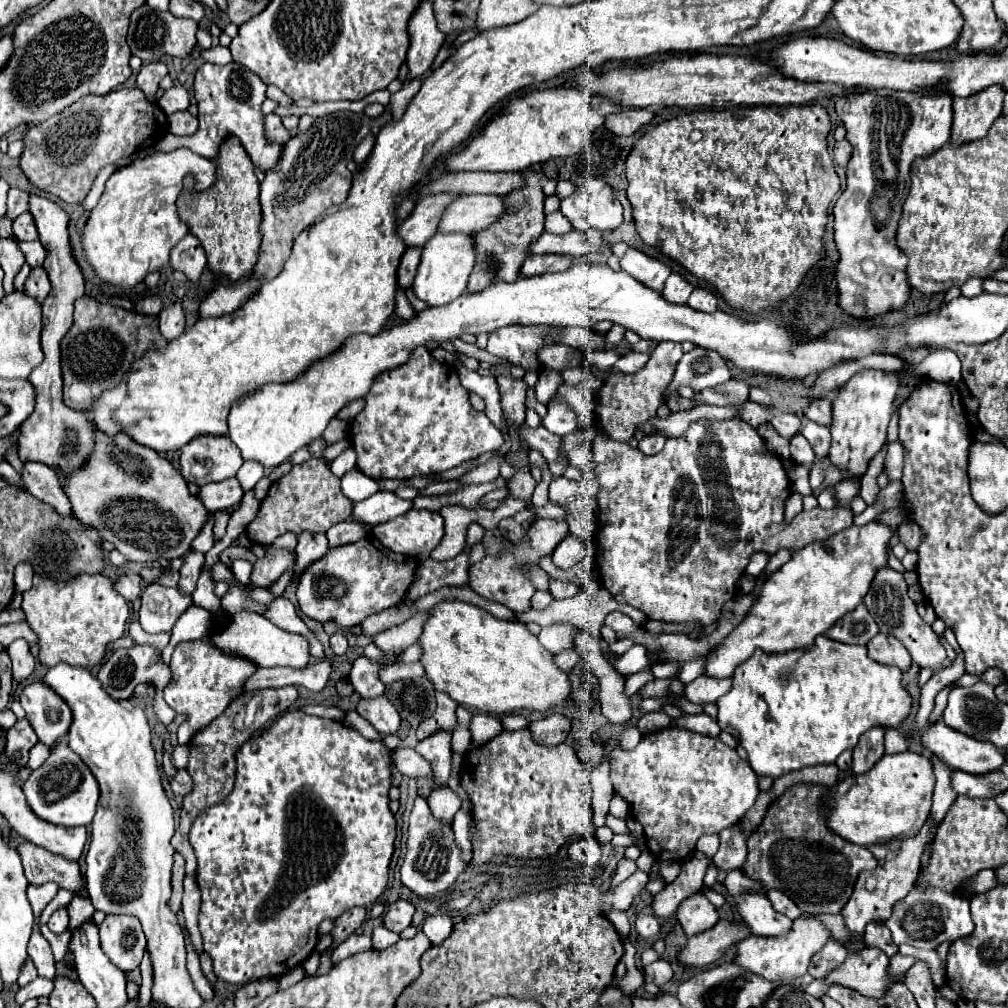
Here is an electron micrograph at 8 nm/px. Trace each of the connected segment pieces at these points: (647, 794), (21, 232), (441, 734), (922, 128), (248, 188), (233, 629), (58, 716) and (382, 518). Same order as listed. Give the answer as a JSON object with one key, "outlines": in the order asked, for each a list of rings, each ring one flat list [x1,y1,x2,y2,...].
{"outlines":[[[665,729,655,735,645,735,633,751,617,747,611,753,611,781,615,791,629,801,633,819,643,825,647,847,657,861,681,861,689,857,701,835,719,833,735,825,759,795,755,771,733,747,727,747,721,739,685,729]],[[23,213,15,219,13,223,13,233,17,235,19,241,35,241,39,239,39,233,37,233,37,227,35,227,35,221,29,213]],[[435,731,427,739,419,741,415,751,433,765,433,781,439,785,447,785,451,771,451,731]],[[859,87,865,93,853,93,851,97,833,95,837,115,841,117,847,129,847,141,853,143,853,155,847,163,847,189,839,197,833,215,835,215,835,243,839,249,837,263,837,287,839,287,839,305,855,317,881,317,887,311,897,311,909,299,909,281,905,275,907,257,899,251,895,243,895,231,901,215,901,205,909,191,909,171,911,163,917,157,931,155,949,141,951,123,953,123,953,97,945,91,931,89,923,93,907,91,871,91]],[[223,139,219,155,211,161,215,163,215,183,203,191,195,191,195,177,187,175,187,179,183,181,185,191,177,199,177,209,189,231,201,241,207,253,209,269,217,275,223,273,229,281,237,281,245,277,255,265,257,249,261,243,259,181,253,173,251,159,247,159,247,153,243,151,243,147,239,147,239,139]],[[241,611,233,615,233,623,231,627,223,627,222,629,212,632,211,643,221,647,227,653,235,653,235,655,243,655,247,659,251,659,253,663,257,663,259,667,307,667,307,663,311,661,309,655,309,641,299,635,299,633,291,633,285,629,279,629,277,625,269,623,263,615,255,615,255,611]],[[43,681,23,687,19,701,27,711,27,719,37,737,45,745,53,745,67,737,71,725,71,709,67,703]],[[377,491,365,501,353,503,351,517,367,525,379,525,407,513,409,509,411,509,411,501,399,499,395,493,389,491]]]}

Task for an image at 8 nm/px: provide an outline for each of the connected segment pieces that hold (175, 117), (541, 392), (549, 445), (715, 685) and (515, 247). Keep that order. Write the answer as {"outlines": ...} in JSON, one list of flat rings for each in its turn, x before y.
{"outlines":[[[189,111,171,113,171,115,167,115,167,121,169,121,169,129,173,135,187,137,197,131,197,117,193,117]],[[547,369,543,373,539,373,539,383,535,387,535,399,539,399,539,403,547,403,551,399,551,395,559,389,559,385,563,383,563,377,559,371]],[[523,423,523,427,519,427,519,437,523,439,523,443,527,443,529,449,537,449,547,461,555,461,559,457,561,437,549,433,543,425,533,429,527,423]],[[699,675,685,687,685,697,691,703,715,703,721,695,731,689,731,677,715,679,707,675]],[[525,169,521,175,523,175,523,187,517,187,515,191,501,195,501,199,505,203,505,211,503,211,501,219,491,223,491,227,473,233,477,257,475,257,475,267,469,275,469,285,467,285,469,293,477,293,477,291,481,291,481,289,485,289,497,281,519,279,521,277,521,265,529,257,527,255,527,243,531,243,531,239,539,239,539,235,545,231,545,227,543,227,545,195,543,195,543,187,541,187,545,173]]]}

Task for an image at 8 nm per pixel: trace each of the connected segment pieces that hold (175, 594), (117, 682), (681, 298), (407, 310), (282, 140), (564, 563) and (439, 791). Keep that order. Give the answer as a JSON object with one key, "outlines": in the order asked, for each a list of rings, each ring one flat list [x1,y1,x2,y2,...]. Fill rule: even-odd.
{"outlines":[[[149,585,141,597,139,623,147,633,172,631,182,613,193,603,191,596,183,596,175,588]],[[133,645,129,649,115,649,113,655,101,665,99,681,113,699,129,699,139,683,153,681,161,691,171,679,171,671,161,663,153,647]],[[671,273,671,277,667,279,667,283,665,283,665,287,663,287,663,297,667,299,667,301,671,301,671,303,687,303,687,299,689,299,689,295,691,295,691,291,693,291,695,287,681,275,681,273]],[[397,285,397,295,395,295,395,297,397,297,397,299,395,299,395,313,405,320,411,320,411,317,415,315,415,309,413,309,413,305,409,303,409,299,405,297,405,293,403,293,403,289,401,289,399,285]],[[267,115,267,117,265,117,265,137,267,137,269,143,285,145,291,135,289,135,289,131,283,127,283,123,281,123,281,119,279,119,277,115]],[[567,535,553,551,553,563,559,569,569,569,577,563,581,563,587,555,591,555,589,547,575,535]],[[435,787,427,798,431,813,443,821,451,821,453,815,459,811,461,801,449,787]]]}

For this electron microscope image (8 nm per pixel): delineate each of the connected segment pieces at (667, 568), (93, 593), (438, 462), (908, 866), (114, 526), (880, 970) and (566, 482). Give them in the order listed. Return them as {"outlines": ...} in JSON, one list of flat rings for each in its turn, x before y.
{"outlines":[[[699,419,695,423,691,423,691,427,681,435,681,437,671,437,667,439,665,447,661,453,657,455,643,455,639,449,633,449,629,443,615,443,613,439,607,439,605,435,595,435,593,437,593,467,597,473,597,481,599,481,599,493,597,493,597,503,599,503,599,531,597,531,596,543,596,562,599,583,609,589,609,593,619,603,630,605,641,609,649,619,661,619,661,621,671,621,671,623,689,623,689,621,697,621,701,619,703,625,711,625,713,621,717,621,721,607,733,599,737,595,737,581,743,575,749,557,755,551,767,551,767,553,777,553,781,547,789,547,793,551,803,549,809,543,821,541,831,537,837,531,843,531,847,527,853,525,853,511,851,511,851,501,855,495,859,495,861,489,861,479,843,479,841,483,835,485,835,493,837,493,837,501,839,505,835,509,821,509,815,507,811,511,801,511,793,523,783,525,783,511,785,511,785,499,791,493,789,487,789,479,787,479,787,471,783,469,779,457,775,453,771,453,765,447,765,441,757,435,757,431,741,421,741,419,729,419,729,421,707,421,707,419]],[[33,575,33,587,23,593,21,609,39,637,39,659,47,667,57,663,97,665,105,655,107,643,123,635,129,619,127,601,115,591,115,581,105,575,75,575,69,581]],[[417,347,405,365,375,379,365,397,365,409,351,423,357,469,373,479,409,479,441,473,485,451,499,449,503,441,503,433,487,415,471,407,469,393,459,383,457,369,437,363,425,347]],[[929,817,925,821,923,829,911,839,893,839,891,843,875,843,875,845,867,847,873,853,873,857,879,861,879,865,873,871,859,873,855,891,853,891,849,903,841,911,841,915,845,917,845,923,851,931,863,933,865,925,869,921,885,921,891,915,893,905,897,901,901,901,913,889,915,879,919,875,919,867,921,867,921,857,923,857,927,845,935,839,935,831,937,831,937,825]],[[95,431,95,447,87,457,87,463,83,463,83,469,79,467,69,475,65,475,65,471,59,471,59,467,53,467,53,471,57,473,57,479,73,505,73,515,81,523,95,527,95,531,99,531,99,537,111,541,115,549,127,557,127,561,151,565,161,557,181,557,191,547,191,541,197,537,201,525,207,519,205,507,197,497,189,493,185,479,173,467,173,463,153,449,135,443,125,431,119,431,115,435]],[[865,947,865,951,861,951,861,953,851,953,851,959,847,959,839,969,829,973,827,981,829,981,829,985,841,983,841,985,851,987,851,989,855,989,855,991,859,991,861,995,867,995,867,997,881,997,893,983,901,981,901,979,891,979,887,975,889,962,890,959,883,951,879,951,875,947]],[[561,475,561,477,555,477,555,479,551,481,551,485,549,485,549,499,563,505,565,499,569,499,569,497,575,495,577,487,579,487,577,481,571,481,571,479,563,477,563,475]]]}

